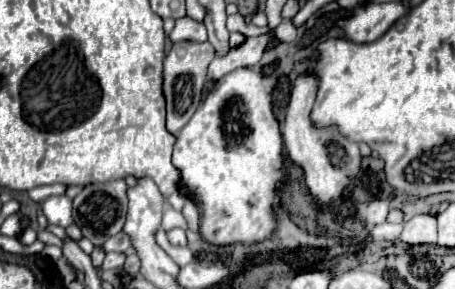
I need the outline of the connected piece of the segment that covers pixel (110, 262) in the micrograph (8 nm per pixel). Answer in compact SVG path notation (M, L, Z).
M109 253L109 255L106 255L102 267L104 270L111 270L123 267L125 260L126 260L125 254L113 255L113 253Z

